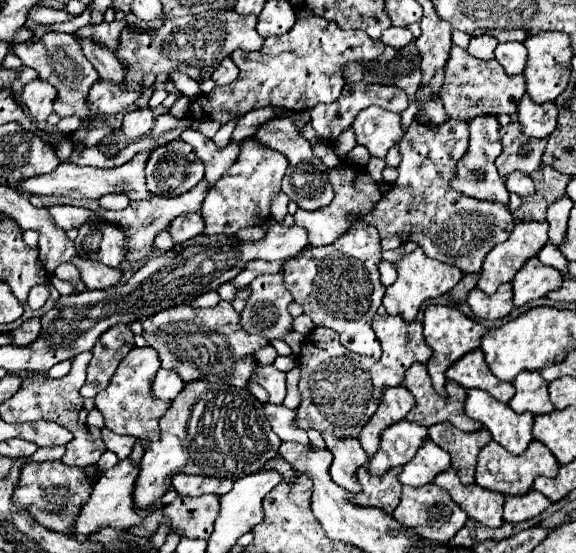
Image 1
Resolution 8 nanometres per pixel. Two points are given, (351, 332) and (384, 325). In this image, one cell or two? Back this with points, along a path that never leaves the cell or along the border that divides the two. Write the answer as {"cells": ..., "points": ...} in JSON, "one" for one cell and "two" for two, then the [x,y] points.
{"cells":"two","points":[[316,327],[332,328],[332,330],[339,334],[339,341],[349,351],[378,359],[381,356],[381,344],[373,329],[373,321],[377,315]]}

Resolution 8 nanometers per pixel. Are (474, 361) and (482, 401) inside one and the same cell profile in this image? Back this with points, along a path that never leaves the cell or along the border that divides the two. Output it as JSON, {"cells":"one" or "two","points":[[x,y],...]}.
{"cells":"two","points":[[467,389],[479,388],[480,390],[489,392],[492,396],[494,396],[496,400],[499,400],[503,403],[508,403]]}

